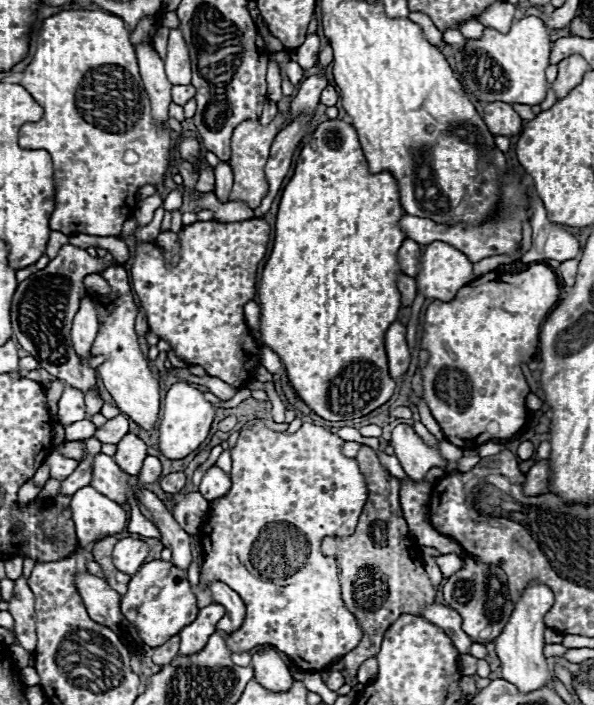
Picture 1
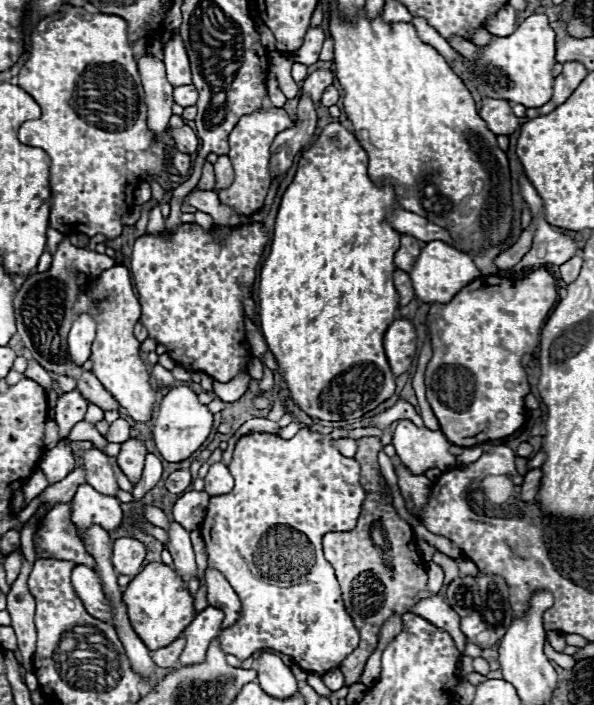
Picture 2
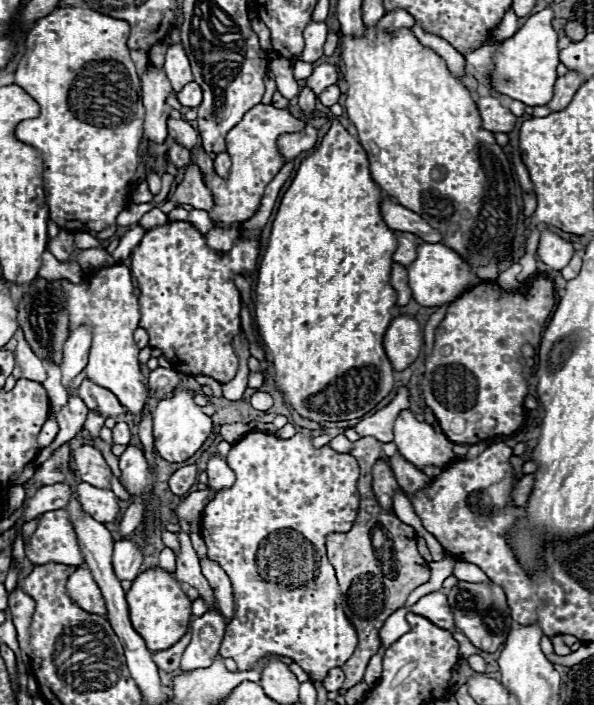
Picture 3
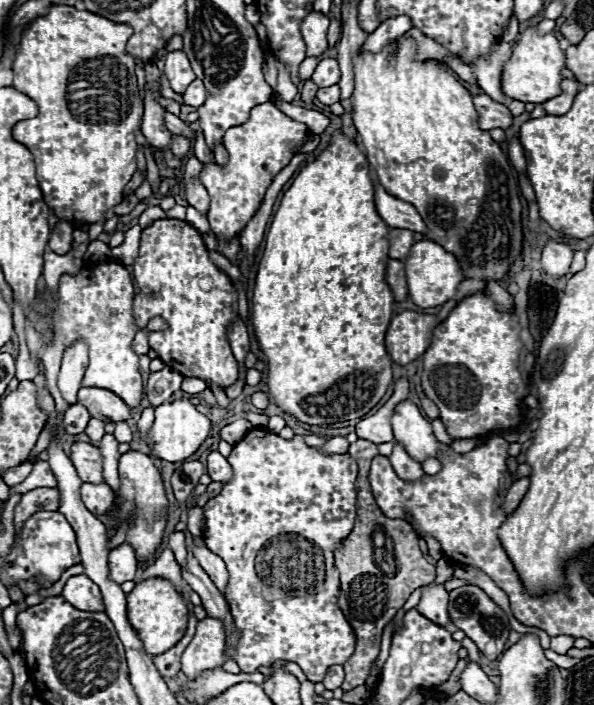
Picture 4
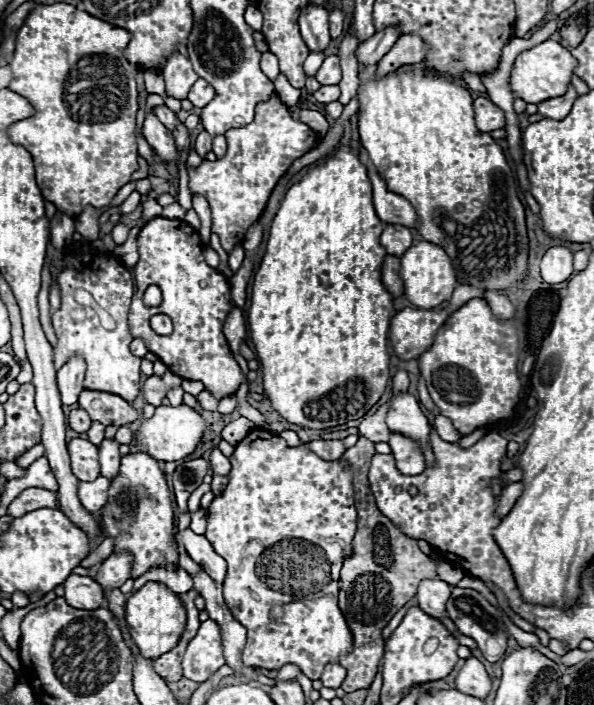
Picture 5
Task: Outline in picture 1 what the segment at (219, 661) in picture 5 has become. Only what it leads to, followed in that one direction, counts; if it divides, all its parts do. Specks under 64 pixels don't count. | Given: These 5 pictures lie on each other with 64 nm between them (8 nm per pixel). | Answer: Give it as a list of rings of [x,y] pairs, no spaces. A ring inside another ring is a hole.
[[[216,602],[206,606],[206,608],[200,608],[198,618],[192,624],[184,626],[178,634],[182,640],[180,642],[180,654],[188,656],[188,654],[200,652],[206,646],[210,634],[216,632],[216,624],[224,614],[226,614],[226,610],[222,610],[222,606]]]

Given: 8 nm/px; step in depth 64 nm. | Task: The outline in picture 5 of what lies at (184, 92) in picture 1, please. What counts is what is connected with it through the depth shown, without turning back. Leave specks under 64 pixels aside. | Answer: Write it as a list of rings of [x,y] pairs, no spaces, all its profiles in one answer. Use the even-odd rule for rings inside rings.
[[[198,78],[198,82],[190,88],[190,94],[188,94],[188,100],[196,106],[196,108],[202,108],[202,106],[206,106],[212,98],[216,96],[216,92],[214,92],[214,88],[206,82],[206,80],[202,80],[202,78]]]

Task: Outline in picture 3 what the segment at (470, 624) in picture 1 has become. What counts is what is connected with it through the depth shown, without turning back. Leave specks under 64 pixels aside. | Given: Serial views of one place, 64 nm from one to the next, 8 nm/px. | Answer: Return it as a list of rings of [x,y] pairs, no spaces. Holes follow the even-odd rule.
[[[460,580],[450,592],[448,592],[448,602],[450,608],[454,612],[454,620],[456,620],[456,628],[466,634],[470,638],[470,642],[484,650],[484,652],[496,652],[508,632],[510,632],[510,608],[506,604],[506,594],[502,590],[502,586],[498,586],[496,582],[488,582],[488,584],[474,584],[474,582],[464,582]]]

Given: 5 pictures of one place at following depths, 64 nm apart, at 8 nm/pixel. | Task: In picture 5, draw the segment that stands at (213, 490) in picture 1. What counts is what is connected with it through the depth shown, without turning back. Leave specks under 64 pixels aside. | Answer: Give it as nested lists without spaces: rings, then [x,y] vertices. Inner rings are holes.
[[[214,448],[210,454],[210,468],[212,468],[214,476],[228,476],[230,474],[230,460],[218,448]]]

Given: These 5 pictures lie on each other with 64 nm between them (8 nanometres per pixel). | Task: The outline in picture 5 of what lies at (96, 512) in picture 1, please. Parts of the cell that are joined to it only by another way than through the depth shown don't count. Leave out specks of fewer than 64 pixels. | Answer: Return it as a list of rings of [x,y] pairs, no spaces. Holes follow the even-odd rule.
[[[98,476],[92,482],[78,484],[78,498],[88,512],[100,512],[102,506],[106,506],[108,502],[108,488],[110,488],[110,480]]]

